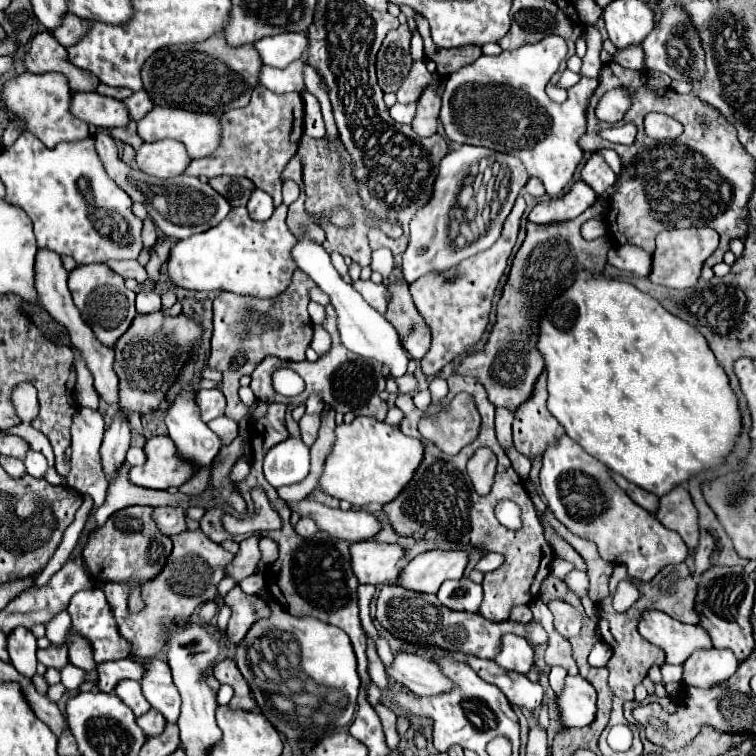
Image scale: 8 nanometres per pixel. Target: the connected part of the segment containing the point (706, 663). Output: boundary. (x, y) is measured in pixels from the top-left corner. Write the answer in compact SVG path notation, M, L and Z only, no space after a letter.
M706 648L694 652L682 668L686 684L698 688L710 688L714 684L728 680L736 672L738 660L726 648Z

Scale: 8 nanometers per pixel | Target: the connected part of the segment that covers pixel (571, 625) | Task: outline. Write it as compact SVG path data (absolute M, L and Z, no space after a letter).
M552 600L548 604L548 608L554 614L554 628L564 636L564 638L572 638L580 632L582 626L582 616L576 608L572 608L568 602L562 600Z

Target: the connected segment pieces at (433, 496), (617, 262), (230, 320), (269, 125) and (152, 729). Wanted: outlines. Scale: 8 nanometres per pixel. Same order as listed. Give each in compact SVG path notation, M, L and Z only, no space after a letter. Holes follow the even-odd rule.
M450 376L450 396L468 392L476 406L480 408L482 424L480 424L480 436L464 446L456 456L448 456L440 452L432 442L424 442L424 458L418 470L414 472L414 478L410 484L386 506L382 506L382 512L386 514L390 526L394 528L396 534L400 536L410 536L416 540L434 540L434 542L444 542L444 544L454 544L456 546L470 546L478 548L482 552L498 552L504 556L504 564L492 572L486 574L482 588L484 588L484 600L480 604L480 612L484 618L494 620L494 622L504 622L510 618L510 610L514 606L530 606L542 588L542 582L550 574L552 568L552 548L544 540L542 534L542 524L538 520L536 508L526 494L520 476L514 472L506 452L502 452L500 444L496 442L494 436L494 406L486 398L484 386L470 376ZM478 448L490 448L496 458L496 474L494 474L494 484L488 496L478 496L468 474L466 474L466 462L472 458L472 454ZM500 500L512 500L520 506L522 510L522 528L520 530L508 530L498 522L494 516L494 508Z
M630 244L612 248L608 252L608 264L616 266L618 270L626 270L636 276L642 276L642 278L650 276L650 260L652 256L648 252L644 252L642 248L630 246Z
M294 270L290 286L276 298L260 300L254 296L238 296L234 292L220 292L214 298L214 334L208 366L224 376L220 390L226 396L226 416L230 416L230 420L240 422L248 416L248 408L238 398L240 378L244 374L252 374L266 356L296 362L304 358L304 352L312 340L312 320L306 308L310 302L308 292L314 286L316 284L310 280L310 276L306 276L302 270Z
M256 86L248 106L230 110L220 116L222 138L220 146L212 152L212 156L192 160L184 170L184 174L196 178L214 178L220 174L246 176L256 184L256 188L268 192L274 198L274 204L278 206L282 204L282 172L298 150L298 142L304 132L302 124L304 124L304 102L298 92L274 94L264 86ZM290 138L292 138L292 154L290 154Z
M150 708L144 716L136 718L136 724L146 732L146 736L158 736L164 730L166 720L164 720L164 716L158 710Z

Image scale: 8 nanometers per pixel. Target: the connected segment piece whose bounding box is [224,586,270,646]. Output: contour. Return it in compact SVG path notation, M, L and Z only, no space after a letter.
M238 586L232 588L224 596L224 602L230 604L230 608L232 608L232 616L228 620L226 636L236 646L244 640L244 636L248 634L252 624L256 624L262 618L270 618L270 606L264 600L260 600L258 596L244 594Z

